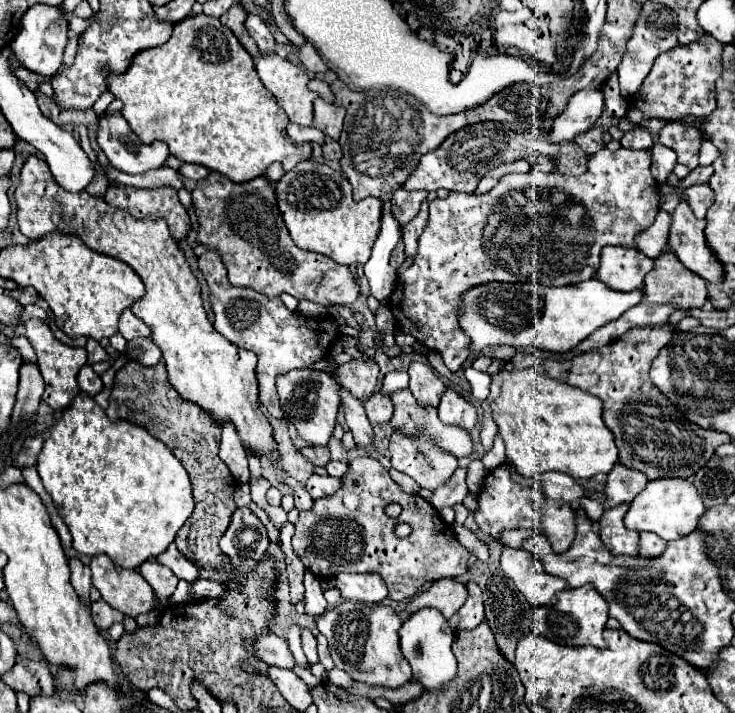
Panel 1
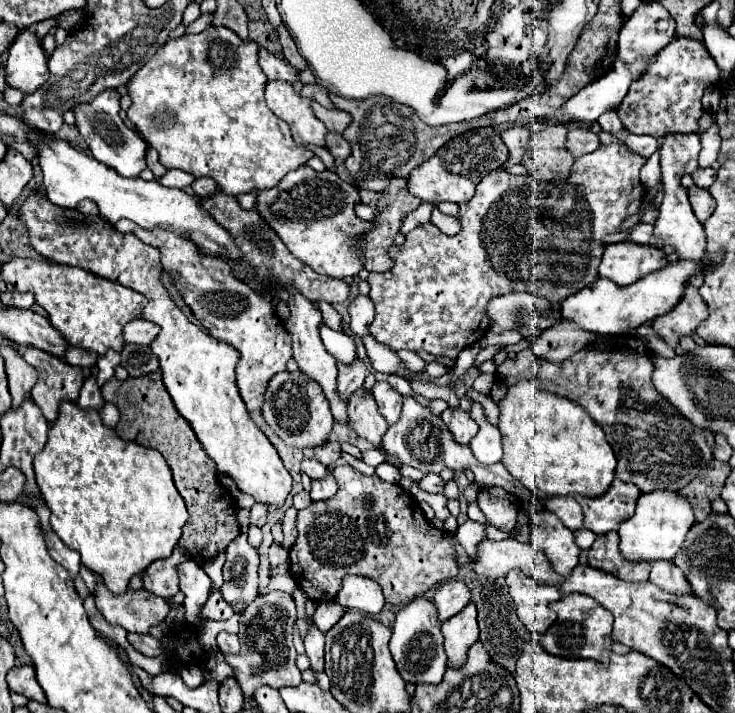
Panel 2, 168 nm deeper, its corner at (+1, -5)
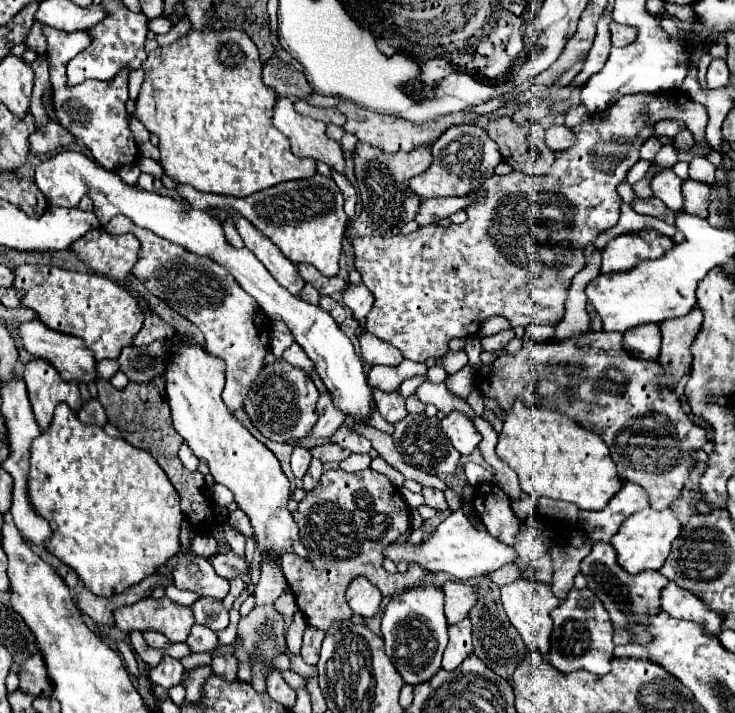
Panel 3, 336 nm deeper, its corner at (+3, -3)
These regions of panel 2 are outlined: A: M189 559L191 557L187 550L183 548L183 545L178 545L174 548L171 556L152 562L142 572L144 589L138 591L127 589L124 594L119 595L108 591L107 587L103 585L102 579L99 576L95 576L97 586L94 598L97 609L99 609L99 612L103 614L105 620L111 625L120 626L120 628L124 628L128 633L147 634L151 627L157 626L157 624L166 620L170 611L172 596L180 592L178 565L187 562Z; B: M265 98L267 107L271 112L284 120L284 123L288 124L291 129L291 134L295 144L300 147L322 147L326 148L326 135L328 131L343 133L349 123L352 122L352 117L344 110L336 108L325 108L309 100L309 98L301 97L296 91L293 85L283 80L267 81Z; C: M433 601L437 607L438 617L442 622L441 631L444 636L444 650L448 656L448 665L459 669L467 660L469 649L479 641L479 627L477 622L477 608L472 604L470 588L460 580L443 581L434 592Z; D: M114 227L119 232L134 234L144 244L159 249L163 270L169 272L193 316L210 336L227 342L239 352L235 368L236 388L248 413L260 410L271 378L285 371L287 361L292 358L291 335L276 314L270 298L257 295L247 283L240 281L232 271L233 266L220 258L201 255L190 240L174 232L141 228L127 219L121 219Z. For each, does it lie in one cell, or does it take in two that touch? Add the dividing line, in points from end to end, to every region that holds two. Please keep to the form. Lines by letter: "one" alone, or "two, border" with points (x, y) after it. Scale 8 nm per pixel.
A: two, border (143, 589), (147, 589), (169, 601)
B: two, border (312, 101), (310, 103), (312, 113), (328, 130)
C: two, border (471, 603), (469, 602), (442, 623)
D: one

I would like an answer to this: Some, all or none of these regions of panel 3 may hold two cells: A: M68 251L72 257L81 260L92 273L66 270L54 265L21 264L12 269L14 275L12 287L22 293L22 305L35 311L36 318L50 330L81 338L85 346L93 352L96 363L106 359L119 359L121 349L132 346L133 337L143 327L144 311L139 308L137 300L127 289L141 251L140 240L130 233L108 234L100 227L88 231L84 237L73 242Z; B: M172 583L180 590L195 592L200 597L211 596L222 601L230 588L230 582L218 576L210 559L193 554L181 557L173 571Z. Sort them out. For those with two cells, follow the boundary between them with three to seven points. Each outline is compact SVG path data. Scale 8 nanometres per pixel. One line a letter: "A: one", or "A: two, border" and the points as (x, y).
A: two, border (92, 273), (95, 272), (108, 277), (126, 288)
B: one

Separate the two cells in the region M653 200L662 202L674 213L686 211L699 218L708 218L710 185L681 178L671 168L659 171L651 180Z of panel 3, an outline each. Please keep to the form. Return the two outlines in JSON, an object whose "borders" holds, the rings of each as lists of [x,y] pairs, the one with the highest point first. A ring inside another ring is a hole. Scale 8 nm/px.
{"borders":[[[[671,168],[659,171],[650,183],[653,200],[662,202],[674,213],[684,211],[682,181]]],[[[691,179],[682,181],[684,211],[699,218],[708,218],[710,185]]]]}

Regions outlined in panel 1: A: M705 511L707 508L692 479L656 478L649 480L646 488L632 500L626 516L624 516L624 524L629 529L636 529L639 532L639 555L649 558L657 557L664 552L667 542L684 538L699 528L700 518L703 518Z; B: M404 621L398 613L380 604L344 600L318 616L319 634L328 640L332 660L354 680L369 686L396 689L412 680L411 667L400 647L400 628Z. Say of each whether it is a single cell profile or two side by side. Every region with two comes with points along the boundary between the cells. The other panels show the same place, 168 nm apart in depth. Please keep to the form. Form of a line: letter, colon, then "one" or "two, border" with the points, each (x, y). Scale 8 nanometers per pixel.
A: two, border (639, 532), (655, 532), (666, 542)
B: one

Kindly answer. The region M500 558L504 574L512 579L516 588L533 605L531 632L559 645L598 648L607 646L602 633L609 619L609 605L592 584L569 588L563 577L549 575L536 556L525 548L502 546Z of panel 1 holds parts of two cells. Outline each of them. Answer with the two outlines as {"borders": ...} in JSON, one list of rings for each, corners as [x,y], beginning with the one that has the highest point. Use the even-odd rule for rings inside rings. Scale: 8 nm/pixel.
{"borders":[[[[502,546],[500,558],[502,571],[533,608],[555,604],[559,592],[569,588],[563,577],[549,575],[536,556],[525,548]]],[[[592,584],[568,588],[559,592],[558,602],[533,608],[531,632],[542,635],[554,643],[567,646],[593,646],[605,648],[602,633],[609,619],[609,605]]]]}

